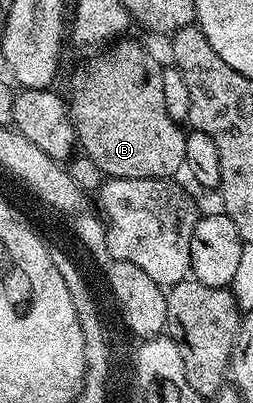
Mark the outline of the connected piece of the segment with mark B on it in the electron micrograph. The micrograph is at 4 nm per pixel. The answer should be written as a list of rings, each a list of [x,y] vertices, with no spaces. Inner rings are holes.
[[[119,39],[104,48],[84,69],[75,73],[71,81],[69,108],[71,122],[75,124],[75,140],[86,157],[93,159],[108,178],[112,177],[162,177],[171,179],[185,165],[184,132],[165,111],[165,94],[161,88],[164,66],[155,62],[155,57],[143,45],[135,41]]]

